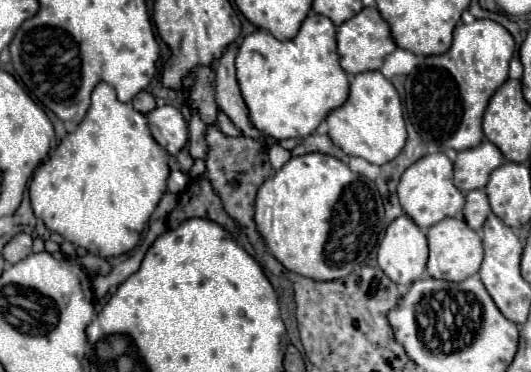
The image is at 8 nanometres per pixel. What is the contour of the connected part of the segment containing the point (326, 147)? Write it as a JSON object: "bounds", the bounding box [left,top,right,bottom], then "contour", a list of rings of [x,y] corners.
{"bounds":[291,132,349,164],"contour":[[[317,132],[305,136],[301,140],[301,144],[295,146],[291,152],[293,152],[293,156],[301,156],[301,154],[309,154],[309,152],[323,152],[323,154],[329,154],[329,156],[335,156],[335,158],[343,160],[345,164],[349,162],[349,156],[339,146],[335,146],[329,136],[321,136]]]}

